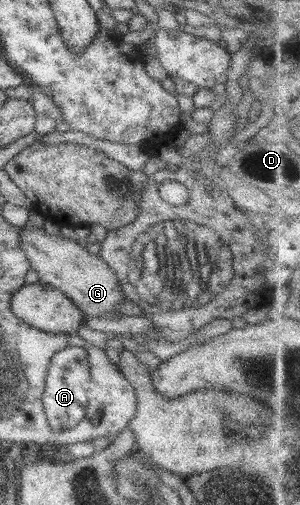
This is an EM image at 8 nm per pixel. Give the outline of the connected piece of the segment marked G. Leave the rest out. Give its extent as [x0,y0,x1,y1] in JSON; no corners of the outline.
[17,228,125,317]

